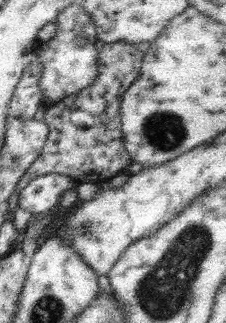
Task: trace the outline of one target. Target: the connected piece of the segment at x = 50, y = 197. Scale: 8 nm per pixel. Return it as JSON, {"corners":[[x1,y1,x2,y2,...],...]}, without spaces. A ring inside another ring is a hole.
{"corners":[[46,174,31,180,20,192,17,202,19,211,38,215,39,212,53,211,62,194,79,183,64,174]]}

